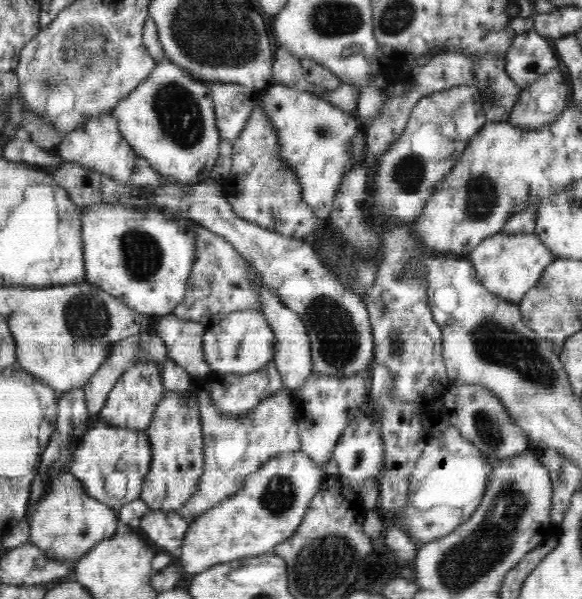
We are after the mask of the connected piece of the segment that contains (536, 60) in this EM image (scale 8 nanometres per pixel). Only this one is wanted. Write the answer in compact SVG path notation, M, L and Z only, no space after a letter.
M535 29L513 38L506 51L506 74L518 84L520 89L526 89L537 81L541 75L558 66L558 55L553 47L553 40L540 35Z

